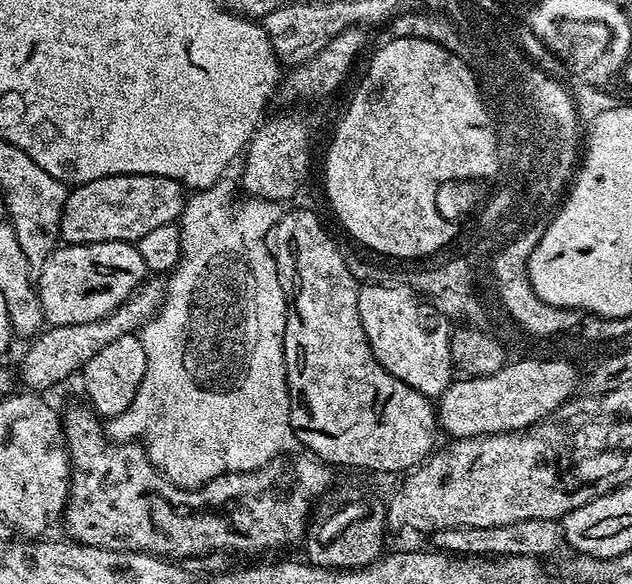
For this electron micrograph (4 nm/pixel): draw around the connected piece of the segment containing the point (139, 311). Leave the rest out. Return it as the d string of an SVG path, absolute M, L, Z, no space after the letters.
M152 276L140 283L132 294L126 300L122 300L122 304L109 312L106 316L102 316L98 320L90 320L86 324L66 324L65 326L49 325L40 331L35 338L27 343L28 351L20 358L20 374L18 370L18 378L21 383L24 382L29 391L45 392L51 386L56 386L59 382L67 380L71 374L79 375L89 360L94 356L98 356L98 352L102 352L102 348L106 348L106 344L111 344L113 340L118 340L118 336L126 336L127 334L136 334L143 331L143 328L152 317L156 315L156 311L160 309L160 304L164 300L165 283L159 277Z

